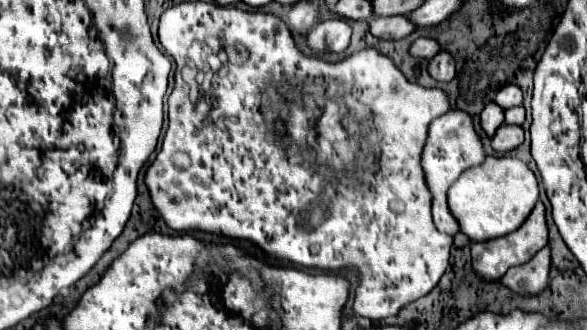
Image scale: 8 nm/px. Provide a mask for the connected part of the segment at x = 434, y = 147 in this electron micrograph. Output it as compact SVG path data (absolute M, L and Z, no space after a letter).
M448 111L430 123L428 139L426 139L422 157L420 157L420 165L422 165L428 189L432 193L432 217L434 217L434 225L438 231L448 233L448 235L458 233L458 223L456 223L456 219L452 219L452 215L446 207L448 205L446 191L462 175L462 171L470 169L472 165L480 165L484 161L484 157L486 155L484 155L482 141L478 137L478 133L474 131L470 115L464 115L464 111Z

